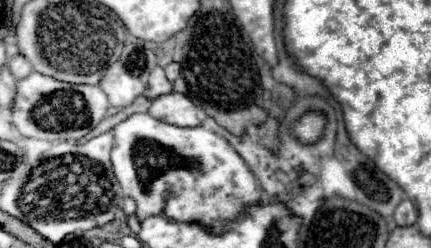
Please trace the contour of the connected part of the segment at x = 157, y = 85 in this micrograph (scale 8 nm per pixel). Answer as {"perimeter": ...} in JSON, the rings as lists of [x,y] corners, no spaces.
{"perimeter":[[[157,66],[157,68],[151,72],[151,76],[149,76],[149,86],[147,86],[147,90],[145,90],[145,96],[147,96],[149,100],[153,100],[155,96],[161,96],[163,92],[171,92],[171,90],[173,90],[173,84],[167,80],[165,70]]]}

